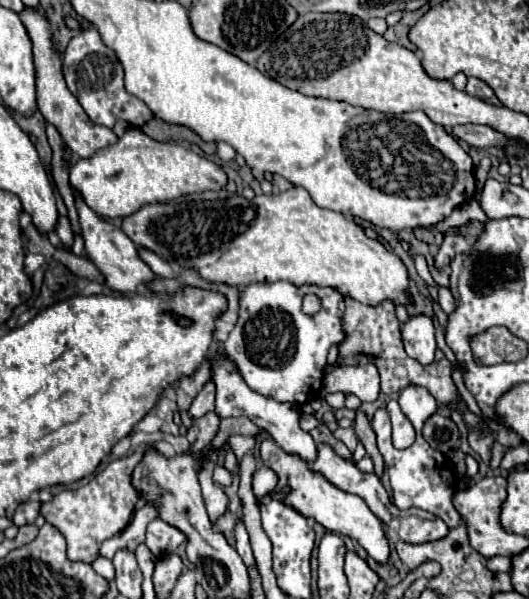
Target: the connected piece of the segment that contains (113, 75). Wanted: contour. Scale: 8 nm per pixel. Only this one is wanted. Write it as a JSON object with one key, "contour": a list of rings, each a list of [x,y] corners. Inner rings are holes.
{"contour":[[[95,27],[83,29],[75,35],[65,53],[63,53],[63,75],[67,81],[69,91],[77,97],[89,119],[103,127],[113,127],[115,121],[123,119],[129,127],[143,127],[147,121],[153,119],[151,109],[137,97],[129,95],[123,87],[123,67],[115,53],[101,41],[101,35]]]}

